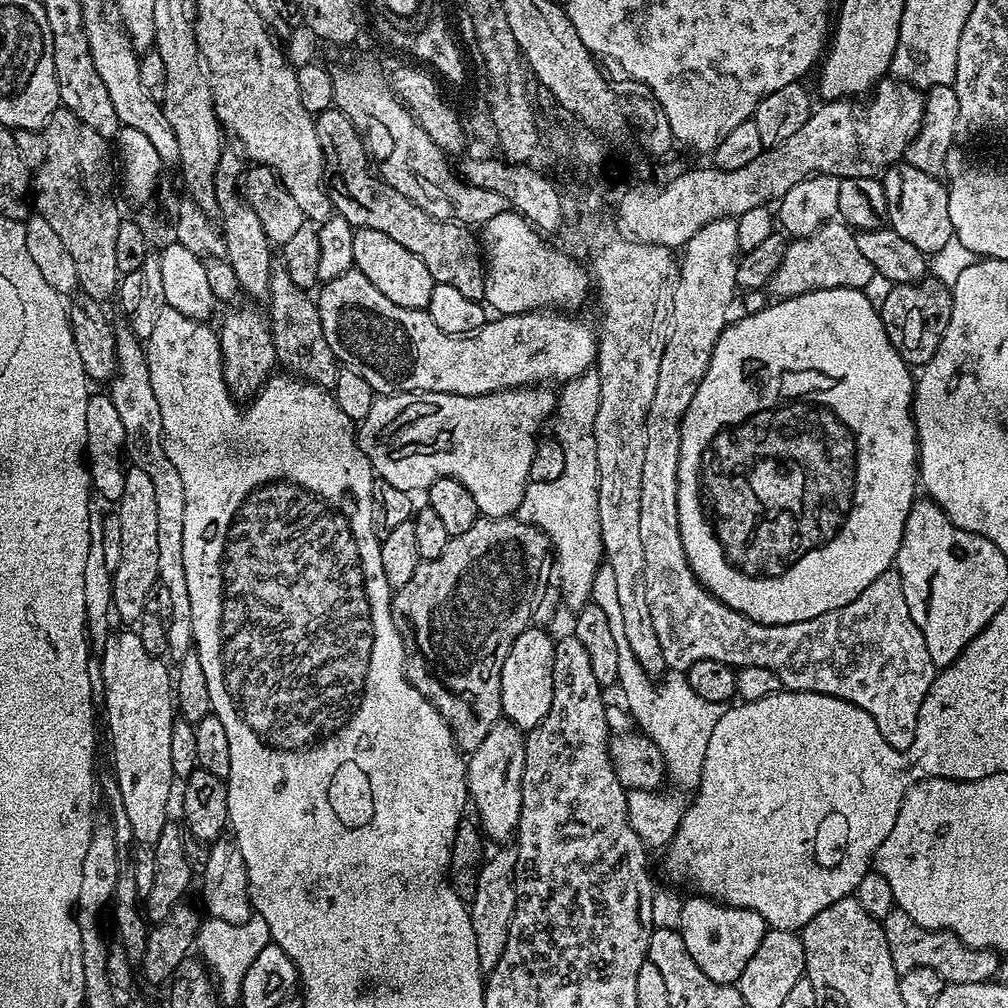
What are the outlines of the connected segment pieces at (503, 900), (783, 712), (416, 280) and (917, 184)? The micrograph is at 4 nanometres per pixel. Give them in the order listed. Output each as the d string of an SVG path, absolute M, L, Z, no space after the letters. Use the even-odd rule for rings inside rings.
M500 846L496 853L489 855L478 874L477 893L470 902L474 942L478 942L478 962L486 974L498 966L502 950L506 950L506 938L510 930L512 915L516 909L516 850L512 846Z
M781 690L770 698L736 702L725 707L722 718L718 718L718 726L714 726L710 742L706 745L706 762L702 762L702 778L694 792L696 797L693 798L692 805L682 812L678 830L662 852L664 872L668 875L669 882L680 888L689 888L689 893L706 896L717 904L754 910L764 919L768 928L787 932L804 929L814 914L822 914L822 910L834 906L834 902L853 895L858 882L862 882L862 878L873 867L878 846L882 846L882 842L886 842L886 834L894 830L894 822L898 822L898 810L914 780L904 756L907 755L901 749L890 746L890 742L882 738L882 730L878 730L874 718L870 718L866 710L842 698L817 692Z
M357 228L354 231L354 258L352 259L355 271L366 274L390 302L398 302L398 306L407 308L427 309L430 302L430 294L434 290L436 281L432 279L430 270L422 263L422 258L410 254L406 246L394 242L387 234L381 234L378 230L369 228Z
M897 162L883 174L882 183L888 207L887 227L906 238L906 242L918 246L920 252L931 254L942 250L942 245L954 239L950 226L948 189L937 177L922 174L918 166Z

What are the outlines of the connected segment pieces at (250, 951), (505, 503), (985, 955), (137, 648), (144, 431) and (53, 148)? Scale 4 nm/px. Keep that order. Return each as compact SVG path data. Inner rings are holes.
M255 914L244 923L223 922L212 917L201 923L196 948L198 952L200 950L199 957L213 974L217 997L225 1007L239 1003L241 982L246 970L250 968L258 953L270 943L271 936L266 920Z
M529 386L481 396L441 392L397 392L394 396L380 394L374 406L370 406L370 414L359 421L354 440L362 454L366 454L373 473L379 479L390 482L390 486L398 486L398 490L416 494L419 488L420 491L426 490L438 478L454 478L462 482L470 494L474 494L481 517L511 516L518 512L529 483L530 462L534 459L538 439L536 428L542 427L544 419L547 416L549 419L557 409L558 396L552 390L548 386Z
M893 910L883 920L886 946L890 946L890 958L894 958L896 971L903 974L915 968L929 968L949 984L965 984L993 979L999 973L1001 957L986 948L971 948L962 941L950 938L943 930L933 930L918 926L910 914Z
M136 630L113 631L99 657L105 679L102 716L108 719L106 736L112 739L110 758L120 775L118 804L130 818L137 845L154 846L158 834L170 823L168 799L172 796L172 714L174 676L163 659L142 646Z
M131 327L116 328L116 373L107 385L106 394L114 402L122 421L124 431L124 455L131 467L142 470L146 478L150 478L152 492L156 496L158 509L158 584L168 591L168 608L172 611L172 621L167 621L168 653L173 661L179 662L188 652L193 651L192 635L194 622L190 618L190 590L186 590L186 565L182 562L182 534L186 515L186 490L182 487L182 477L174 470L174 462L166 458L164 449L164 431L162 430L162 410L158 410L158 398L154 398L154 386L150 386L150 370L145 345L133 334Z
M57 108L42 129L44 136L44 152L48 157L34 176L34 208L50 227L62 238L66 251L74 258L74 266L78 270L79 291L85 296L101 302L117 295L117 287L122 275L115 268L117 235L122 213L116 205L116 196L112 193L114 184L114 152L108 149L109 141L98 130L90 130L86 122L82 122L69 108Z

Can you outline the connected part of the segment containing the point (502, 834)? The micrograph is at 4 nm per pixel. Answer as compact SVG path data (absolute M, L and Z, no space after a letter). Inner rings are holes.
M501 718L486 734L482 746L470 753L466 760L468 795L471 807L476 807L478 827L489 841L508 842L515 837L518 818L522 810L522 770L526 766L526 736Z

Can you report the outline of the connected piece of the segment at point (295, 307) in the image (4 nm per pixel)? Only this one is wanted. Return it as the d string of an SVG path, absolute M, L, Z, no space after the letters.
M273 259L266 311L272 325L277 365L298 380L305 380L307 384L316 384L319 388L330 390L336 381L336 375L340 373L341 365L334 350L330 350L330 342L326 342L326 333L322 331L322 318L316 300L308 296L311 295L290 279L283 259Z

